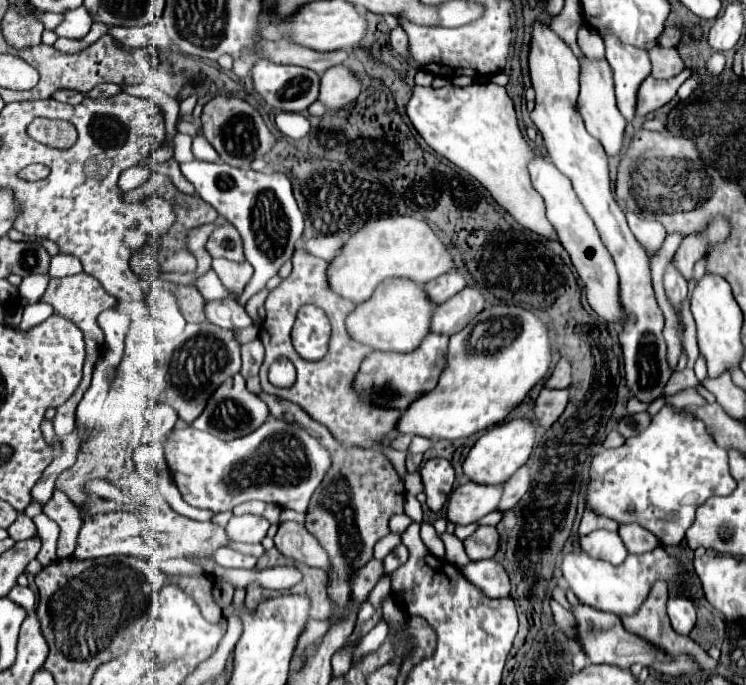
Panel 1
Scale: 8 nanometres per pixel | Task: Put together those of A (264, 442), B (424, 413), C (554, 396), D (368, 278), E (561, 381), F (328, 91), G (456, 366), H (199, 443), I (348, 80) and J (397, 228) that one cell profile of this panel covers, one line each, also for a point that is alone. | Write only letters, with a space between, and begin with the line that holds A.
A H
B G
C
D J
E
F I

